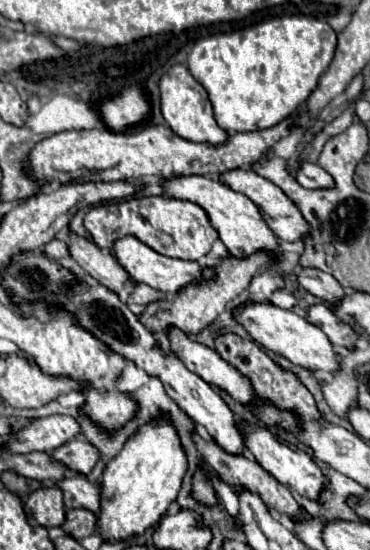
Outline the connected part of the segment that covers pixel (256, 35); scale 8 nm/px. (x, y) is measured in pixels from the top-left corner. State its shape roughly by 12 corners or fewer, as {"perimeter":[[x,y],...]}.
{"perimeter":[[274,16],[188,54],[220,128],[286,120],[336,32]]}

